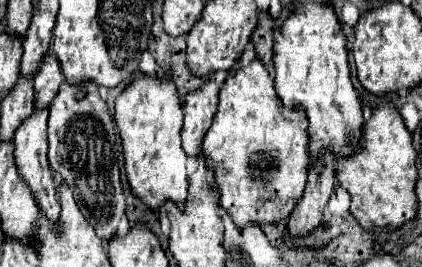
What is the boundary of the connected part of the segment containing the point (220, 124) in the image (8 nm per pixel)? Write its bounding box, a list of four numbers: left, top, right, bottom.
[203,59,309,231]

